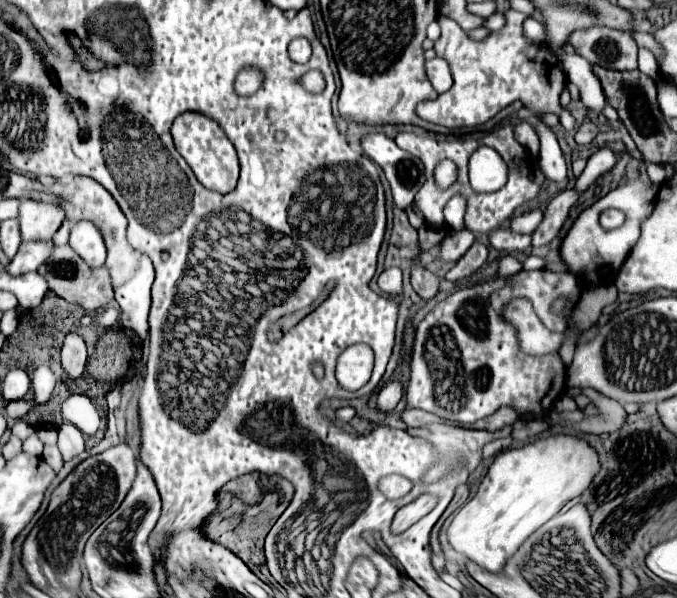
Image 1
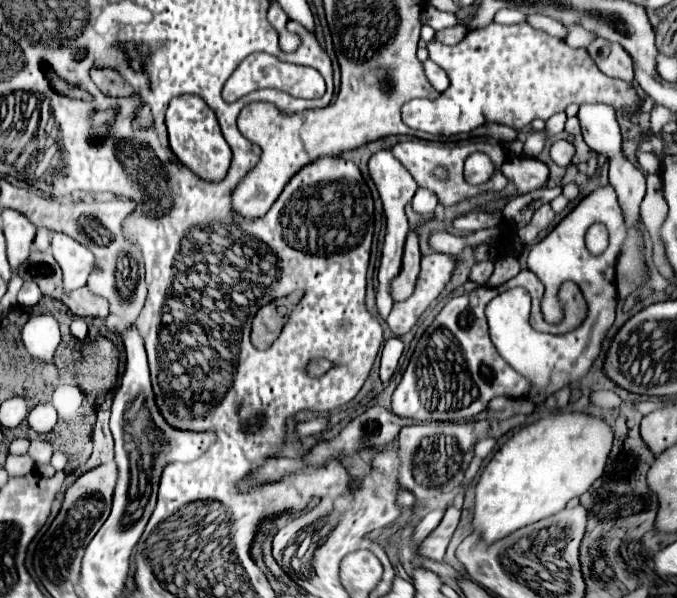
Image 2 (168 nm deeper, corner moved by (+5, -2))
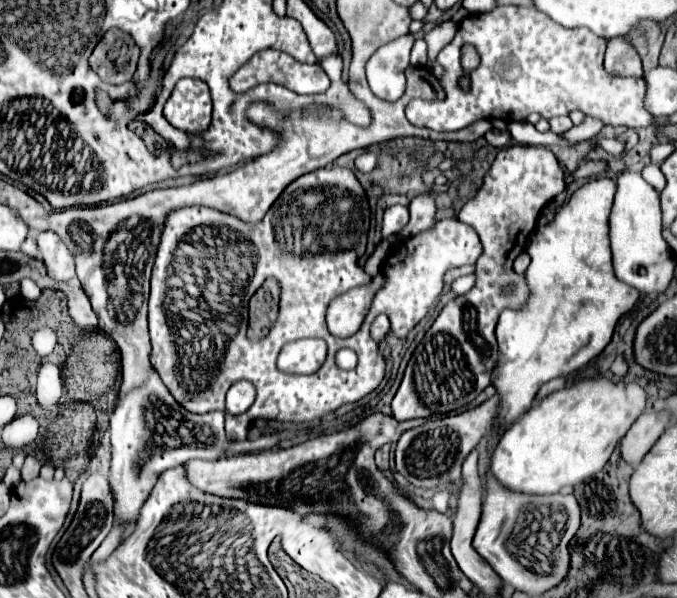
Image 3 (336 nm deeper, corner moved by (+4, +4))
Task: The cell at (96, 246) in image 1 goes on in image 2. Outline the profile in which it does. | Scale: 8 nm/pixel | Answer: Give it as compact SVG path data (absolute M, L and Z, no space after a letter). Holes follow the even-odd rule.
M65 234L51 236L51 254L61 266L63 284L67 290L85 286L87 276L93 268L93 254Z

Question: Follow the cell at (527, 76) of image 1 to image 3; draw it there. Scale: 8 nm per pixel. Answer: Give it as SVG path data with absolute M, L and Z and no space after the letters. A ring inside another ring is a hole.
M498 6L490 14L470 14L458 26L454 40L444 46L438 54L438 62L444 68L444 76L440 78L446 98L444 100L412 100L406 106L406 118L414 126L424 126L436 132L452 132L470 126L476 120L526 120L528 114L538 112L542 118L550 120L554 116L570 114L572 110L582 110L584 114L602 118L604 124L614 126L628 126L628 128L646 128L656 122L656 118L644 108L646 96L646 80L644 78L620 78L606 72L604 60L606 40L590 34L590 30L580 28L564 28L558 26L552 18L542 14L536 8L522 8L522 6ZM462 44L472 44L480 54L480 66L470 72L470 92L462 92L458 88L458 78L462 76L460 66L460 48Z

